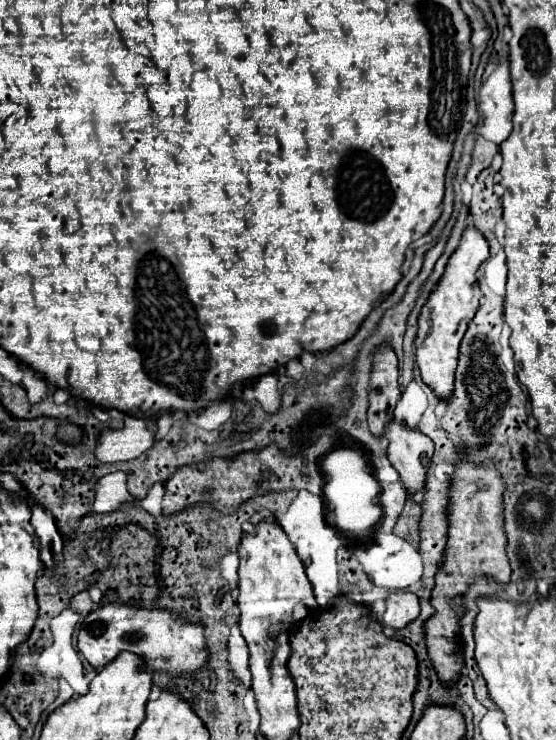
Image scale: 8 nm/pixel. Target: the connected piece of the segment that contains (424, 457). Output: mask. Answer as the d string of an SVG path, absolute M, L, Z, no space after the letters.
M391 419L385 427L389 439L387 457L401 475L403 485L409 493L417 493L425 487L425 473L431 463L433 443L417 427L407 427L397 419Z

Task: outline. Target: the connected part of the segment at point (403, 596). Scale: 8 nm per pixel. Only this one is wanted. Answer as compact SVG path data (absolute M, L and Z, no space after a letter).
M391 591L387 601L385 601L385 615L383 615L383 625L393 627L393 629L403 629L407 623L411 623L419 615L419 599L411 591Z

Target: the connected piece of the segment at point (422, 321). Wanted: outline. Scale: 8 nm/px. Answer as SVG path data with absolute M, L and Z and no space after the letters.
M469 225L457 249L447 261L445 273L441 275L437 287L429 295L427 303L421 309L419 315L419 333L415 339L417 345L417 365L421 369L423 381L441 397L449 397L453 391L453 379L455 379L455 367L457 367L457 355L459 355L459 343L467 331L467 325L471 317L475 317L477 307L479 307L479 297L481 291L473 291L477 277L475 271L477 267L489 257L489 243L483 237L483 233L475 227Z

